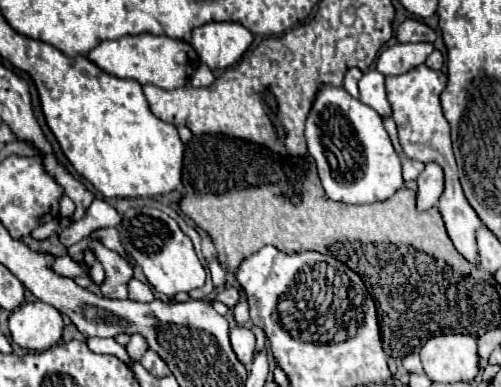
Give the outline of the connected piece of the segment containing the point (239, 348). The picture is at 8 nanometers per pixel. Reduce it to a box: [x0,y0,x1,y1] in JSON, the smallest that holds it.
[230,327,256,369]

